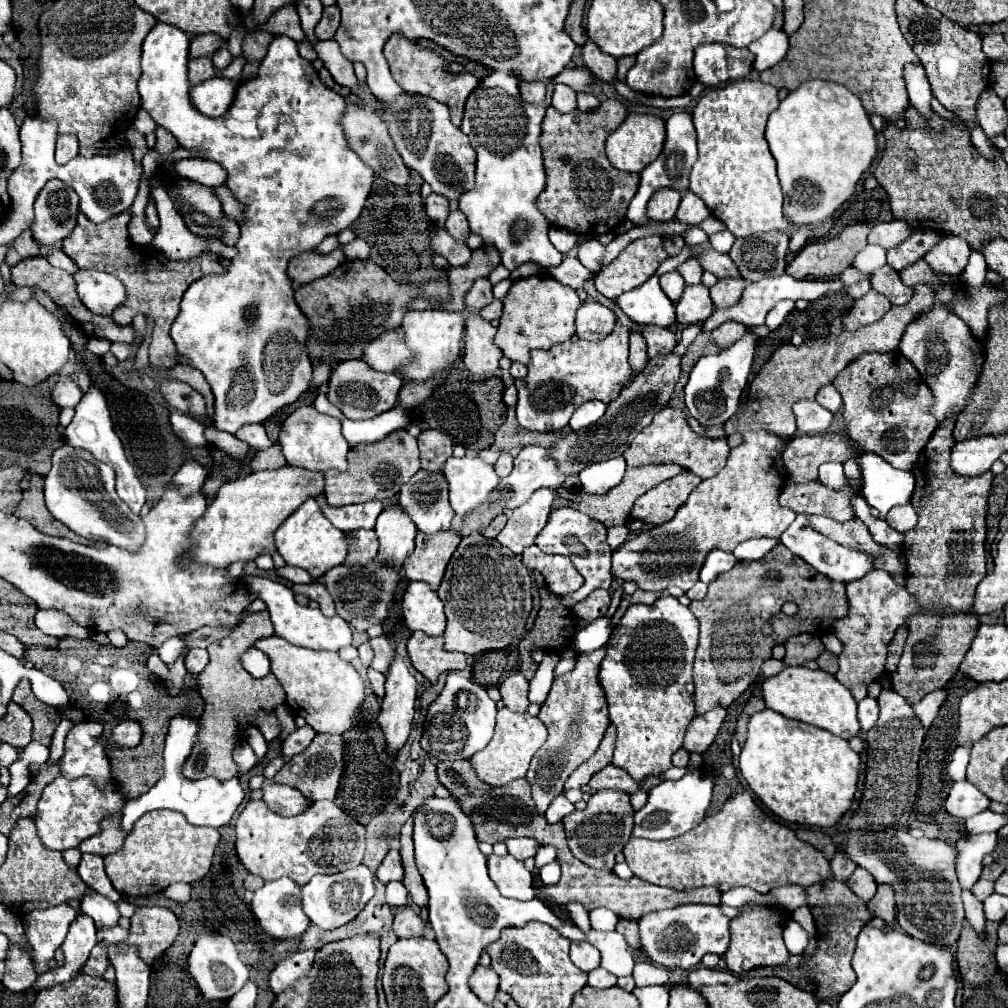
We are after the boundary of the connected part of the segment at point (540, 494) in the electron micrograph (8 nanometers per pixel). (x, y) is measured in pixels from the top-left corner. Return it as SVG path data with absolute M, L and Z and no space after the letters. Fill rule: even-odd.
M538 489L524 505L512 511L506 527L496 539L516 555L534 545L534 537L546 527L554 495L556 493L550 489Z

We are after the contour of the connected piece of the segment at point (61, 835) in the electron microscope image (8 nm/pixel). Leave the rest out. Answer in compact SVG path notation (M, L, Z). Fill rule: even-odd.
M64 775L56 777L50 785L46 785L40 801L38 801L38 813L36 813L36 827L42 843L48 849L64 851L70 847L78 847L84 839L94 837L102 827L100 823L108 817L120 815L126 801L130 801L122 791L122 785L116 781L108 781L104 787L98 787L90 777L78 777L78 779L66 779Z

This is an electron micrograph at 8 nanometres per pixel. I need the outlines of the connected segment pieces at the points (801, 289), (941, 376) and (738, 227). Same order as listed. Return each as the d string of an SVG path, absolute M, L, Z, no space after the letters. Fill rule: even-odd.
M782 275L782 277L766 277L766 279L758 281L758 283L750 283L750 285L746 285L746 289L744 289L744 293L742 293L742 297L740 297L740 301L738 301L736 305L726 307L726 309L716 309L716 311L704 321L702 327L704 327L706 331L712 331L712 329L716 329L718 325L722 325L722 323L726 323L726 321L738 321L738 323L742 323L742 325L746 325L746 327L752 327L752 325L764 325L764 317L766 317L766 313L768 313L778 301L782 301L782 299L792 299L792 301L808 299L808 301L814 301L814 299L818 299L827 293L839 292L843 289L848 293L848 297L850 297L852 301L856 301L856 299L864 297L872 287L870 287L870 281L868 281L868 279L862 279L862 281L854 283L854 285L844 285L839 279L830 281L808 281L794 279L794 277L790 277L790 275Z
M916 261L914 265L900 271L900 279L908 287L914 287L918 283L928 283L938 293L938 303L934 311L918 317L906 327L906 333L900 341L900 351L908 361L912 361L912 365L916 365L920 377L930 387L934 397L934 405L930 407L930 413L932 417L936 417L936 423L940 425L948 417L960 413L974 395L984 365L984 343L972 335L968 325L962 323L958 315L946 311L944 307L944 301L952 299L952 287L948 285L954 281L952 277L934 275L934 271L928 267L926 261Z
M738 79L724 87L708 89L692 111L698 133L698 161L692 167L688 191L696 193L710 213L736 237L750 237L774 229L788 231L790 251L798 253L824 227L824 223L794 225L784 217L776 161L764 139L768 115L778 103L778 89L754 79Z

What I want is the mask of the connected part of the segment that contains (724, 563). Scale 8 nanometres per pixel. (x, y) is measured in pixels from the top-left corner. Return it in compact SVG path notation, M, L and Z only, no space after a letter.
M714 549L710 551L710 555L706 557L704 565L702 565L702 571L700 571L700 581L704 583L710 583L714 581L718 575L726 573L730 567L734 567L736 563L736 557L732 553L724 553L720 549Z

